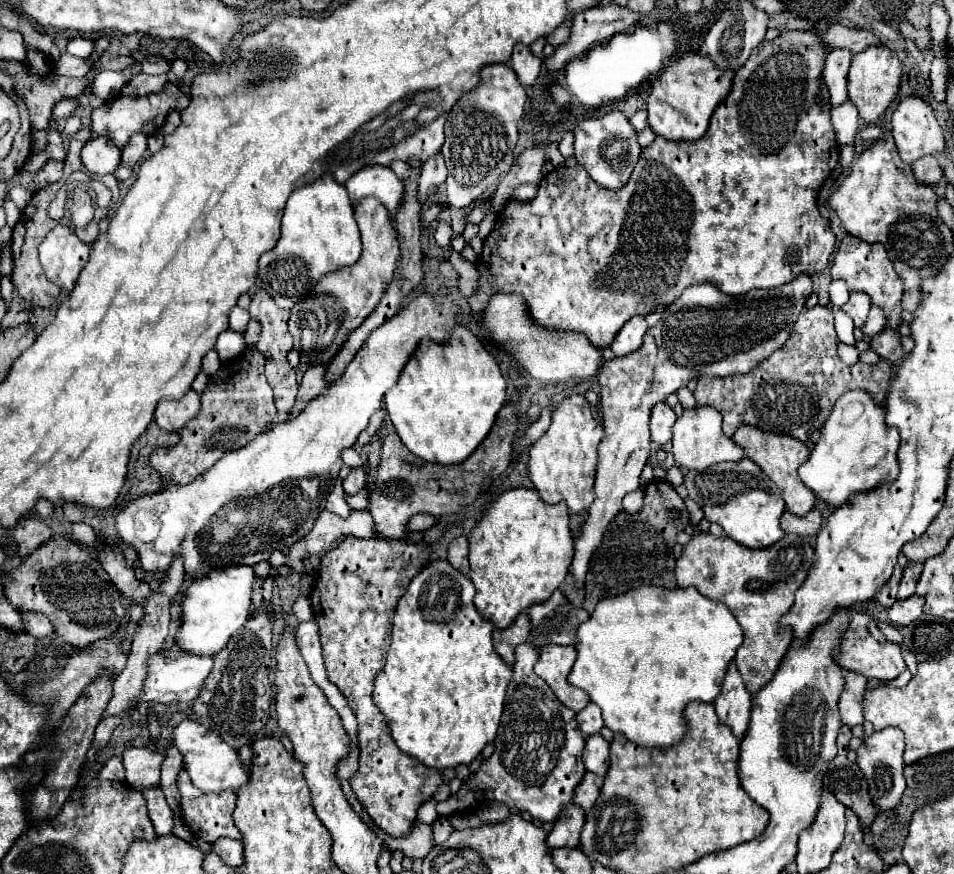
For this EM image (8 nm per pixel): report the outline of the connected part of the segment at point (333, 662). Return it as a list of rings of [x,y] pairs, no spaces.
[[[346,536],[336,548],[328,550],[318,566],[318,578],[312,584],[310,602],[314,606],[314,620],[320,626],[320,642],[322,642],[322,656],[326,662],[328,678],[334,682],[340,692],[346,696],[350,708],[358,718],[358,736],[360,736],[360,768],[352,776],[350,784],[356,792],[358,800],[364,804],[366,812],[374,818],[374,822],[394,838],[408,836],[412,824],[416,822],[416,812],[420,804],[432,798],[436,788],[442,784],[442,774],[434,768],[424,766],[416,758],[404,754],[390,736],[390,728],[386,726],[386,718],[382,712],[376,710],[372,702],[372,686],[376,674],[382,670],[386,662],[386,652],[390,646],[392,634],[392,616],[396,604],[404,590],[408,588],[410,580],[424,568],[428,562],[430,550],[426,542],[408,542],[408,540],[384,540],[384,538],[356,538]]]

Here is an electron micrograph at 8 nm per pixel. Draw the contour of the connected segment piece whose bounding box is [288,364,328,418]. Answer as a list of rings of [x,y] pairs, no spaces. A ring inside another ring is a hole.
[[[310,366],[300,382],[300,390],[298,390],[298,398],[296,404],[292,408],[292,412],[288,414],[288,418],[296,418],[298,412],[302,412],[302,408],[308,406],[310,400],[314,400],[318,394],[322,394],[322,390],[328,386],[326,382],[326,366]]]

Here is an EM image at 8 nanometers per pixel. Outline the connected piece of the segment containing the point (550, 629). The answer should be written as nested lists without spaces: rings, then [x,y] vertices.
[[[556,590],[546,602],[534,604],[528,610],[530,644],[542,650],[544,646],[572,646],[576,630],[590,618],[584,608],[576,608],[562,590]]]

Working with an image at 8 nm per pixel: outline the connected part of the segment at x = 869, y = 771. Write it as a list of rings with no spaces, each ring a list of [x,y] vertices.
[[[886,728],[880,732],[874,732],[870,738],[864,738],[864,744],[856,750],[858,758],[856,764],[862,770],[866,782],[868,782],[868,790],[870,790],[870,800],[872,804],[878,808],[878,812],[886,812],[892,810],[894,806],[898,806],[902,792],[906,788],[902,770],[904,770],[904,734],[900,728]]]

